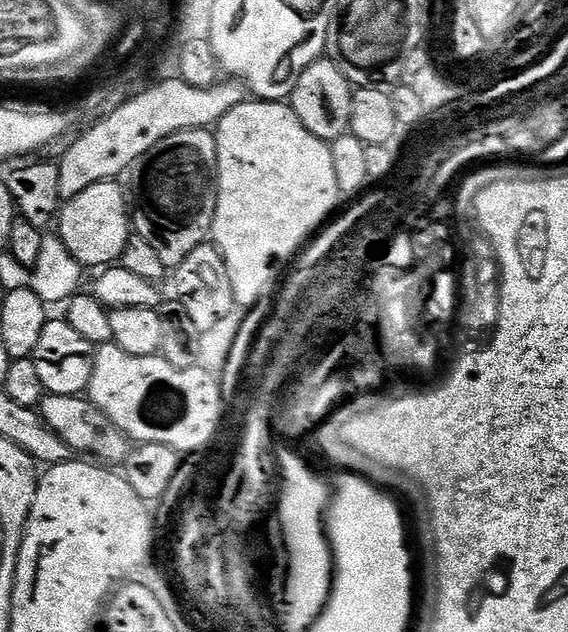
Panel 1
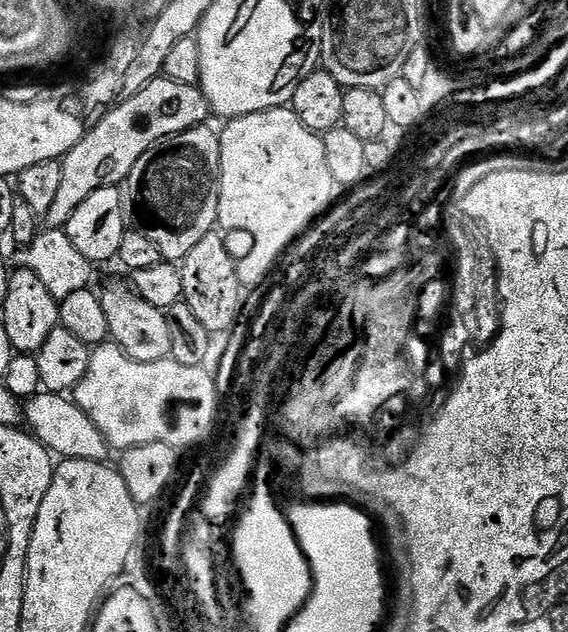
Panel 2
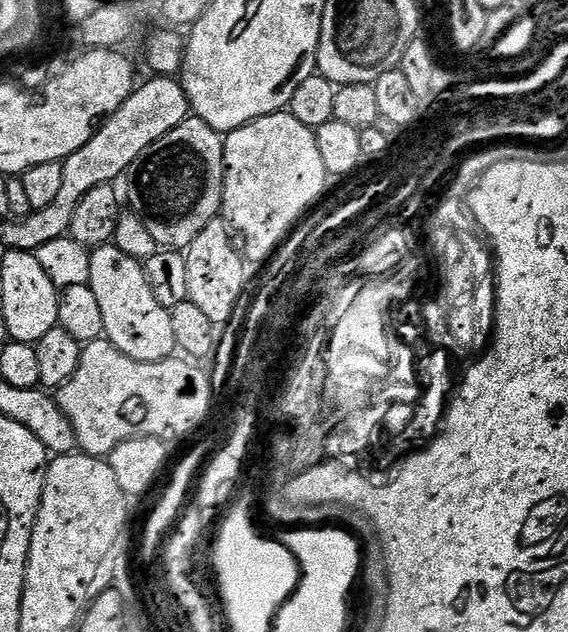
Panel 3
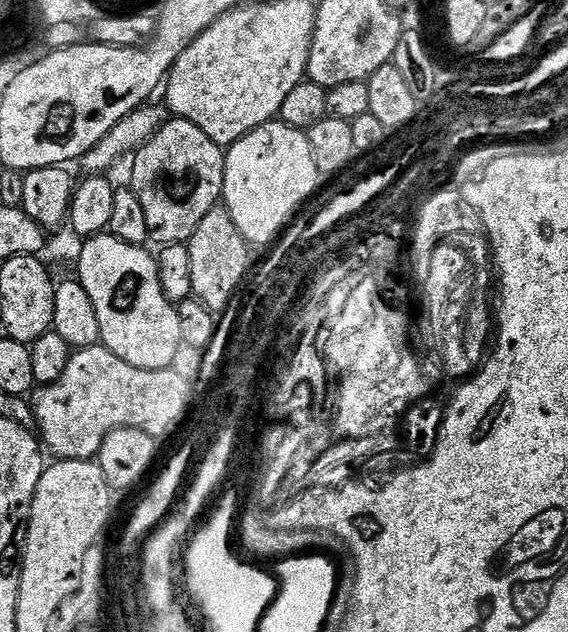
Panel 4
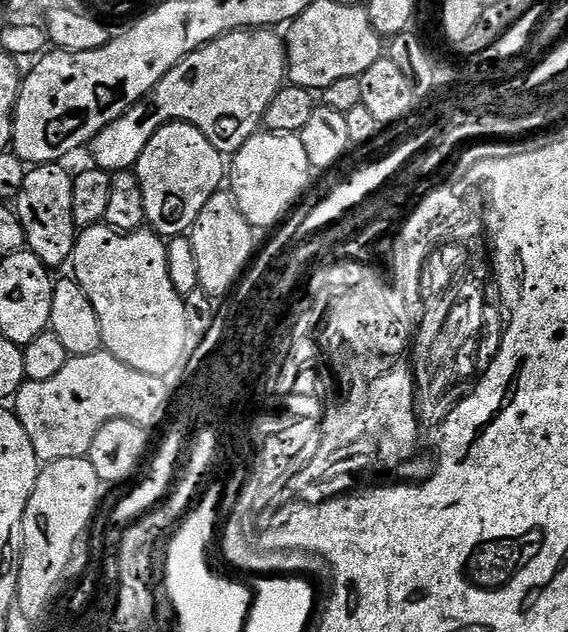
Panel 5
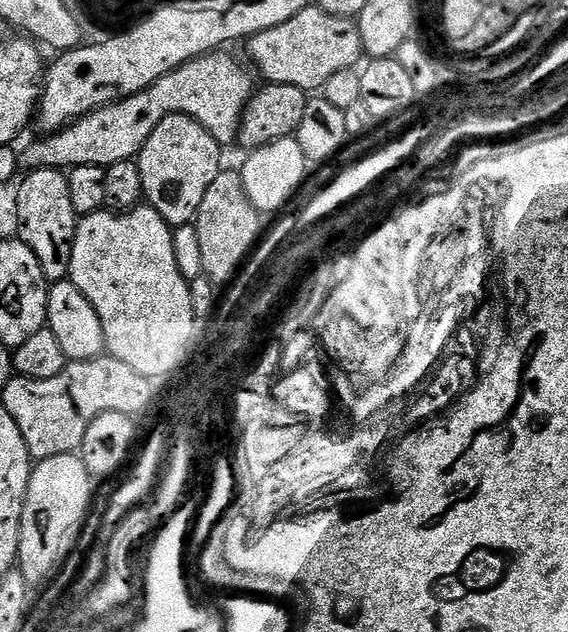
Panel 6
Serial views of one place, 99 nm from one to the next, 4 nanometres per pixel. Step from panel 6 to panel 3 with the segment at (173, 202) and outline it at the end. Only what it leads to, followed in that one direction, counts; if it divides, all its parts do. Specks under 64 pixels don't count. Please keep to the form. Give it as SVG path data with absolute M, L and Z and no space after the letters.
M189 115L188 119L183 120L178 126L174 126L174 130L170 130L170 134L162 134L162 138L158 138L158 142L146 146L146 150L142 150L142 154L138 154L136 161L127 170L127 180L128 200L132 203L129 204L131 211L138 213L142 222L146 222L146 230L150 230L150 234L154 234L157 245L164 250L186 250L190 246L190 242L194 242L194 238L198 238L198 234L202 234L202 230L206 230L210 221L221 215L224 206L224 136L210 126L206 126L206 122L202 122L197 116Z

